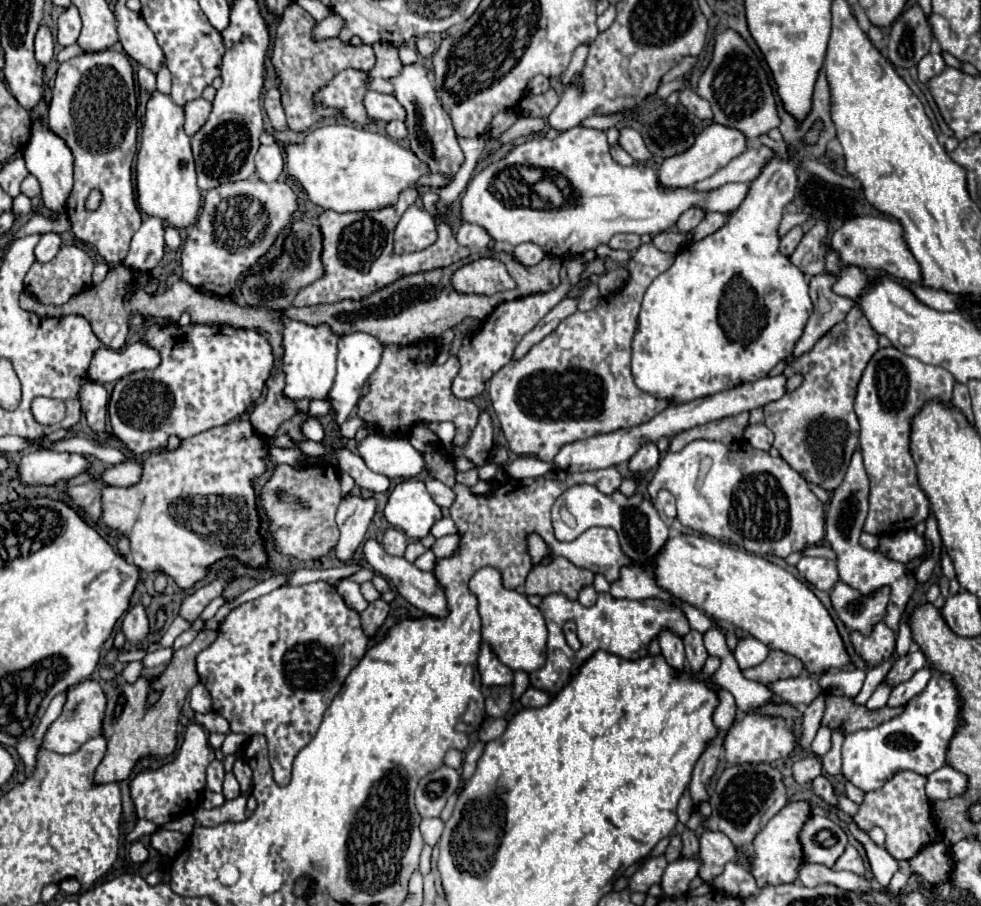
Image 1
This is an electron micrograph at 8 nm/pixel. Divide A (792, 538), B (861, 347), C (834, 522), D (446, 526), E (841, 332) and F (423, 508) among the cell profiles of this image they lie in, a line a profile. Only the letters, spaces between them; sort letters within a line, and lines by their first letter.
A
B E
C
D
F

